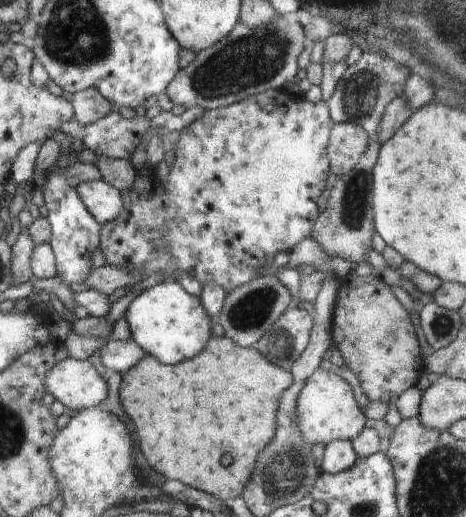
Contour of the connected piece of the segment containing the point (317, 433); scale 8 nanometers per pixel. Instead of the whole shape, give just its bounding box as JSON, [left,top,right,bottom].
[296,368,364,445]

